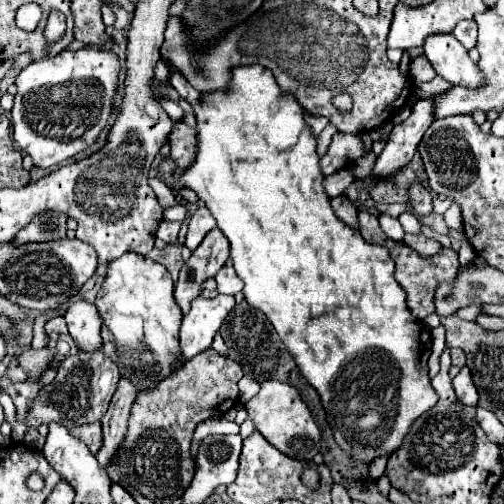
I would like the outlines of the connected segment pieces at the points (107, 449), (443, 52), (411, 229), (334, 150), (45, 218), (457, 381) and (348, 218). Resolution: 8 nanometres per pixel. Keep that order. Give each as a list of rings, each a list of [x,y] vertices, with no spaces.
[[[122,378],[118,382],[118,390],[116,390],[112,402],[110,402],[108,412],[102,418],[104,446],[96,454],[102,468],[106,468],[110,464],[110,458],[114,456],[118,444],[124,440],[124,434],[126,434],[126,428],[128,428],[128,412],[130,412],[130,406],[132,406],[136,394],[138,394],[138,390],[132,384],[132,380]]]
[[[432,34],[424,44],[424,54],[446,82],[462,88],[484,86],[484,74],[468,56],[468,50],[452,34]]]
[[[404,212],[398,217],[398,220],[406,234],[420,234],[422,232],[422,224],[420,224],[416,215],[410,212]]]
[[[338,132],[332,138],[328,152],[320,158],[320,170],[324,172],[324,176],[330,176],[340,168],[352,166],[362,154],[364,154],[364,144],[360,136]]]
[[[56,210],[38,214],[38,218],[32,218],[32,222],[16,234],[16,240],[12,240],[12,244],[22,246],[28,242],[48,242],[66,238],[66,220],[68,216]]]
[[[466,366],[454,378],[454,390],[456,390],[456,396],[458,396],[460,404],[466,404],[466,406],[476,406],[478,404],[478,392],[474,388],[470,370]]]
[[[340,194],[340,196],[332,198],[330,204],[332,204],[336,216],[338,216],[342,222],[346,222],[346,224],[352,226],[352,228],[358,228],[358,208],[354,206],[354,202],[350,202],[344,194]]]

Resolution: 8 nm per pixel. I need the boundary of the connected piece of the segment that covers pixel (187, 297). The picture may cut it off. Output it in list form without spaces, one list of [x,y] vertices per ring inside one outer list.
[[[210,230],[202,244],[192,252],[190,260],[182,266],[174,288],[174,298],[184,314],[190,310],[190,300],[194,300],[202,292],[202,282],[206,278],[214,278],[216,272],[226,264],[228,256],[230,246],[222,230]]]

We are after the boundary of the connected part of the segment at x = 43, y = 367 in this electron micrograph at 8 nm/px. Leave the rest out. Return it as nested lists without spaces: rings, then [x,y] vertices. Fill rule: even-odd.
[[[30,348],[20,356],[20,368],[26,370],[28,380],[38,378],[42,372],[48,370],[52,362],[54,362],[54,352],[50,352],[48,348],[40,348],[40,350]]]

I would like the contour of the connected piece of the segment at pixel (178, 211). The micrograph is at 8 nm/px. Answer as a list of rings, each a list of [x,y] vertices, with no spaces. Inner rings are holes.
[[[176,204],[176,206],[170,206],[164,210],[164,220],[178,220],[182,222],[186,218],[186,206],[182,204]]]

